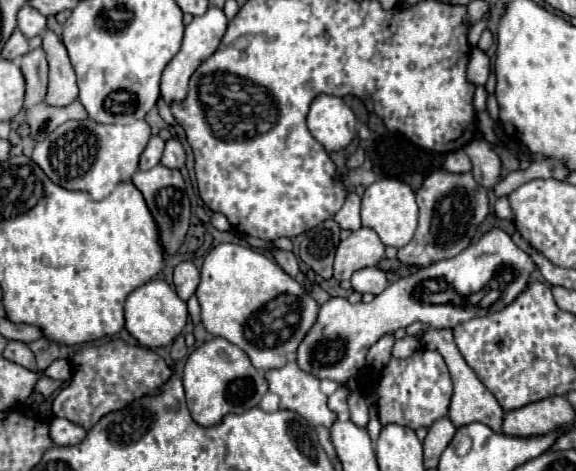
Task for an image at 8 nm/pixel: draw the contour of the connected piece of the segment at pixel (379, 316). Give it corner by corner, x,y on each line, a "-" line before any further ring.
492,229
460,255
394,281
370,303
350,305
344,297
328,299
320,307
310,333
302,339
302,345
298,345
296,361
302,371
318,379
346,383
364,367
370,345
384,333
394,333
414,321
422,321
430,327
454,327
462,321
502,311
526,289
536,269
534,259
522,251
510,235

